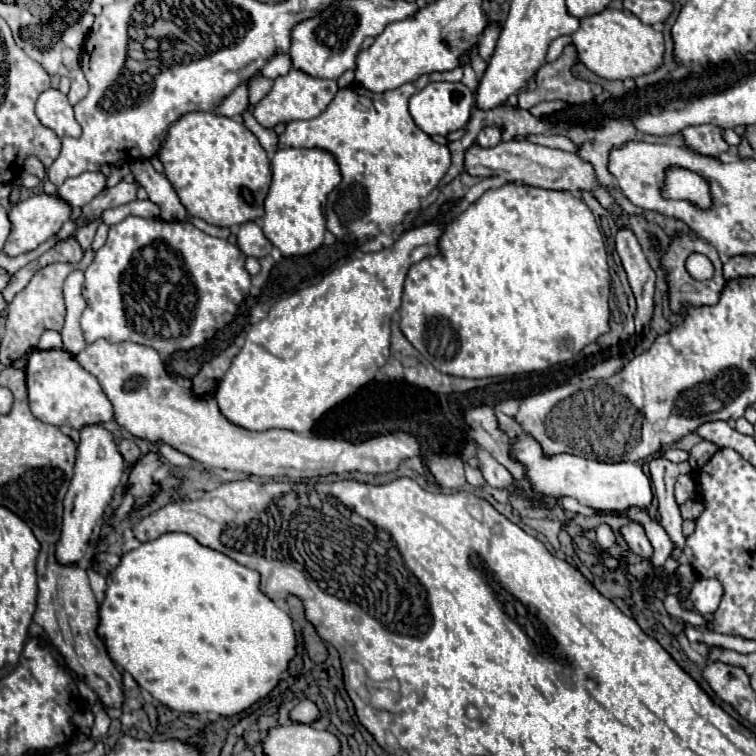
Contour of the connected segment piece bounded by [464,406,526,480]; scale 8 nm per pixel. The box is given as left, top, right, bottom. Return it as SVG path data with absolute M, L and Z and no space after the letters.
M480 406L480 408L472 408L466 412L466 424L470 426L470 436L486 450L490 452L500 464L504 464L510 474L516 480L524 480L524 472L526 468L512 458L510 454L510 440L504 434L504 430L500 428L496 414L492 408L488 406Z

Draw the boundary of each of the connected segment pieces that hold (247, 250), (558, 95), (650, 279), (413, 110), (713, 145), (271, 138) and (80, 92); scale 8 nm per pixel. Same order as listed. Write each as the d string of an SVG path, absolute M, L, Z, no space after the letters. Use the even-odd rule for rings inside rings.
M246 222L238 228L238 246L246 256L254 256L254 258L264 258L272 252L272 242L264 236L262 228L258 222Z
M566 46L556 62L544 64L536 72L536 90L520 92L518 106L532 108L544 100L566 100L570 104L592 102L602 92L602 86L572 76L570 66L574 62L576 62L574 48Z
M620 228L616 232L616 252L628 274L628 282L638 302L636 332L640 332L652 318L652 298L656 290L656 272L648 264L632 228Z
M430 82L426 88L410 98L410 114L420 130L426 134L442 134L460 130L468 124L474 106L474 94L462 82Z
M702 124L702 126L688 126L680 132L686 148L700 156L718 158L720 154L728 152L728 142L724 140L724 128L716 124Z
M246 108L244 112L242 112L242 120L244 120L244 124L246 124L246 128L260 140L260 144L264 146L264 150L268 152L268 156L272 158L274 156L274 152L276 152L276 144L278 144L278 136L272 132L272 130L268 130L268 128L264 128L264 126L260 126L258 122L256 122L256 118L250 114L250 108Z
M76 68L70 72L70 80L72 80L72 86L70 86L70 94L68 94L68 100L70 104L78 104L86 94L88 94L88 82L86 82L86 76L82 72L82 68Z

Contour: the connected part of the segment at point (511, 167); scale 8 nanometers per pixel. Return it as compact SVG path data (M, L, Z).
M512 140L512 142L500 142L494 148L482 148L478 144L472 144L464 154L464 168L470 176L504 176L508 182L522 182L532 184L538 188L550 188L550 190L592 190L600 204L608 208L614 216L618 216L622 210L606 192L604 188L596 186L592 166L588 162L582 162L576 154L546 148L540 144L534 144L530 140Z

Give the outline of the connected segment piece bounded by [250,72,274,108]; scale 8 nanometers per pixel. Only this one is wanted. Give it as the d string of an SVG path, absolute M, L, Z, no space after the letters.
M260 72L250 80L250 108L254 108L254 104L270 92L272 84L274 84L274 80L260 76Z

